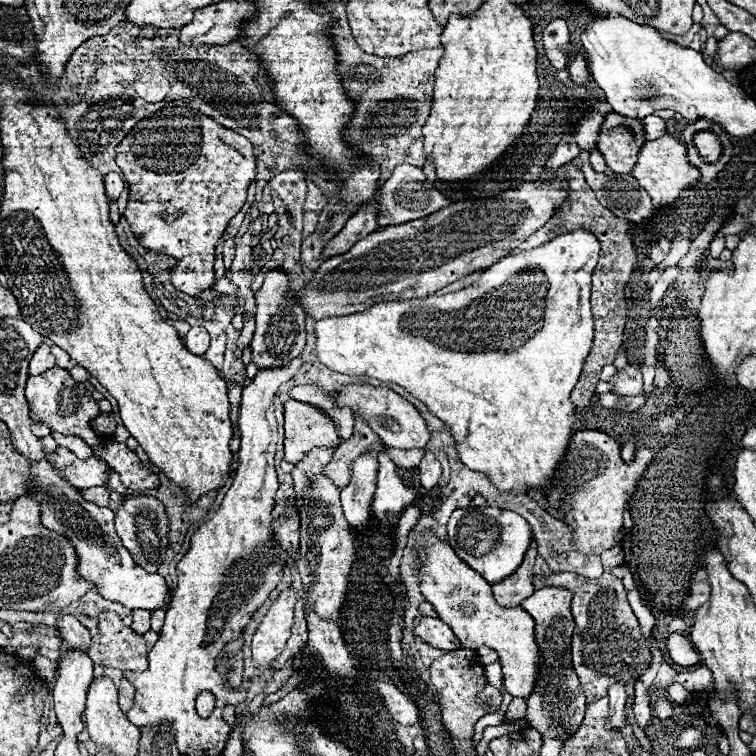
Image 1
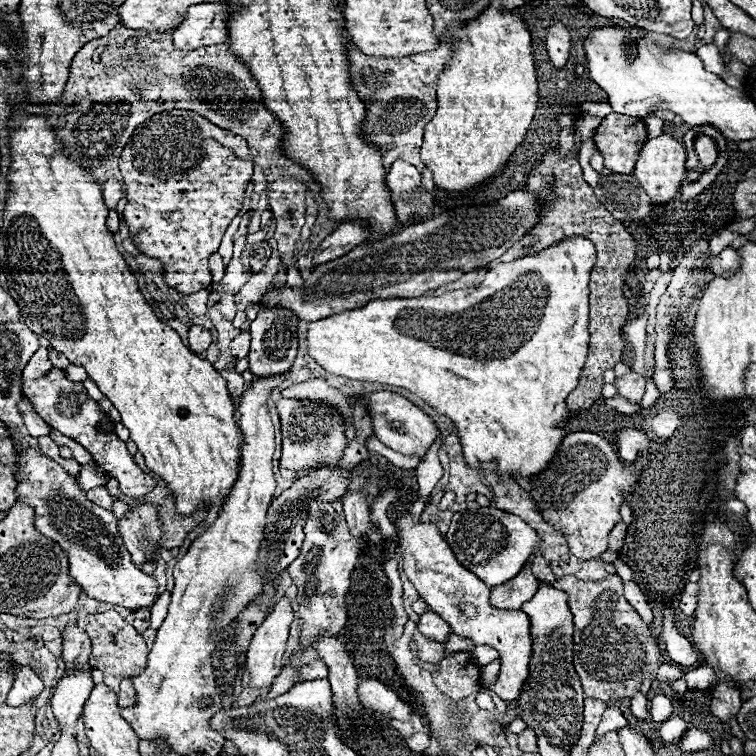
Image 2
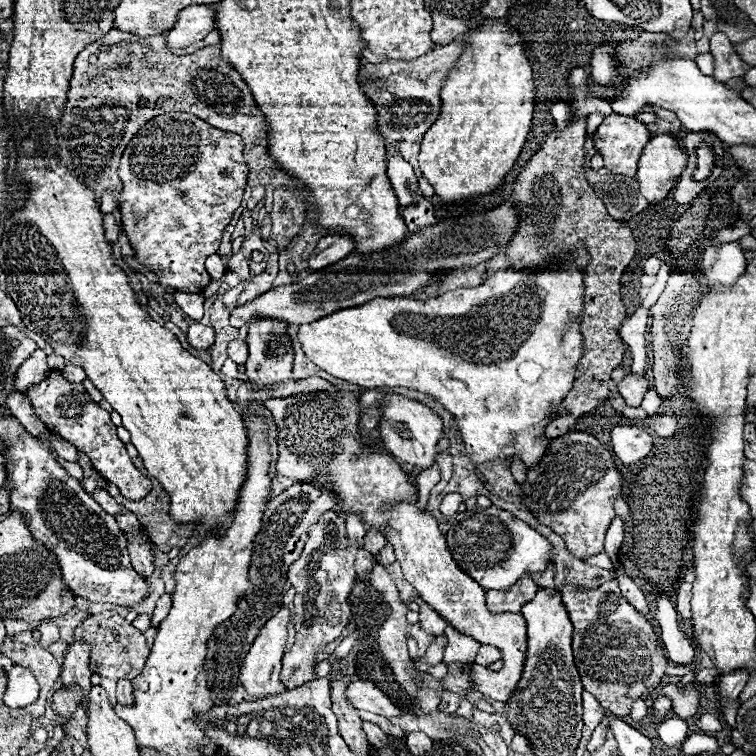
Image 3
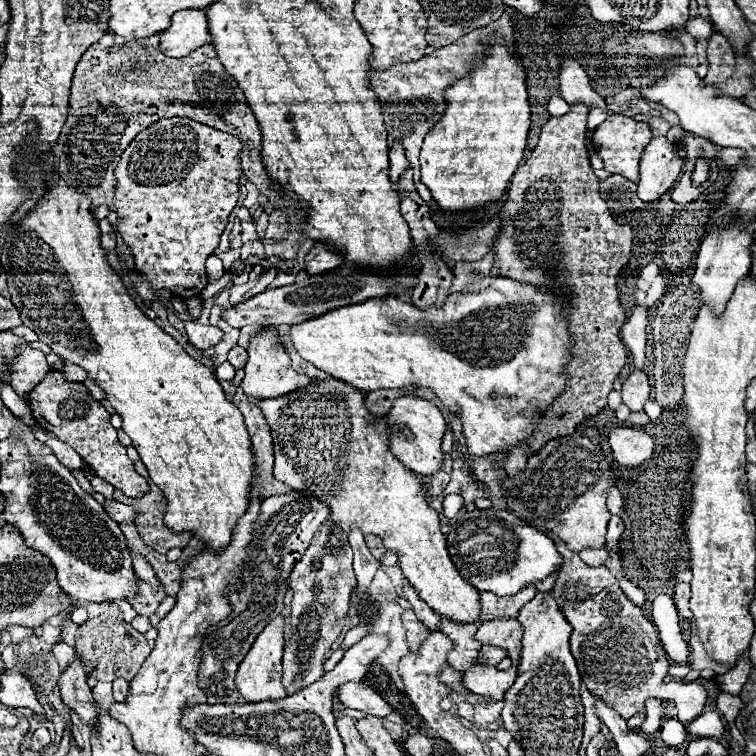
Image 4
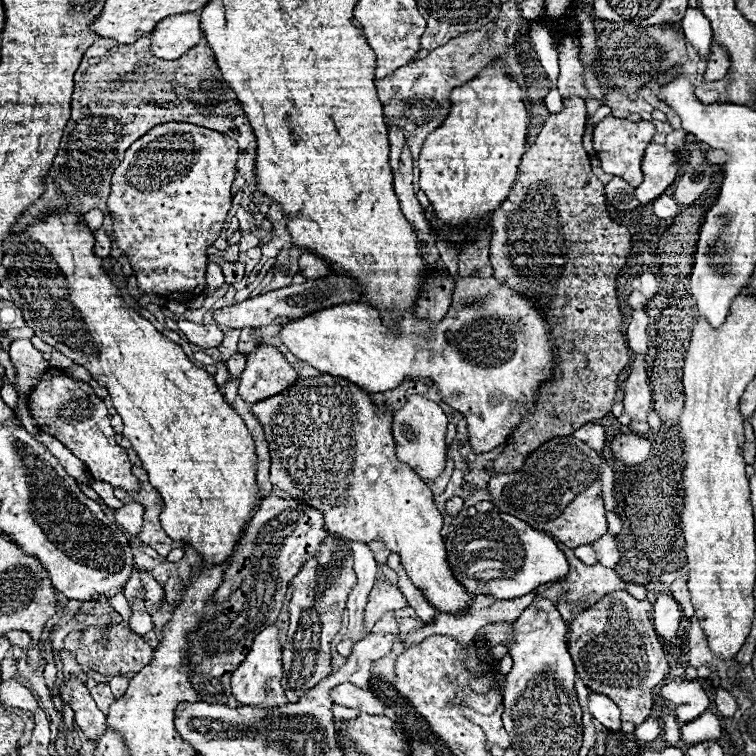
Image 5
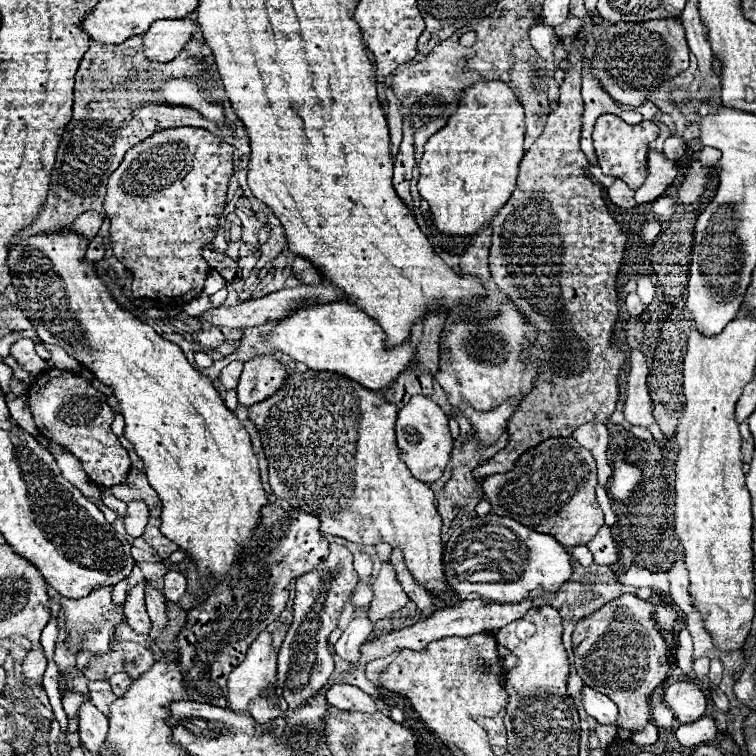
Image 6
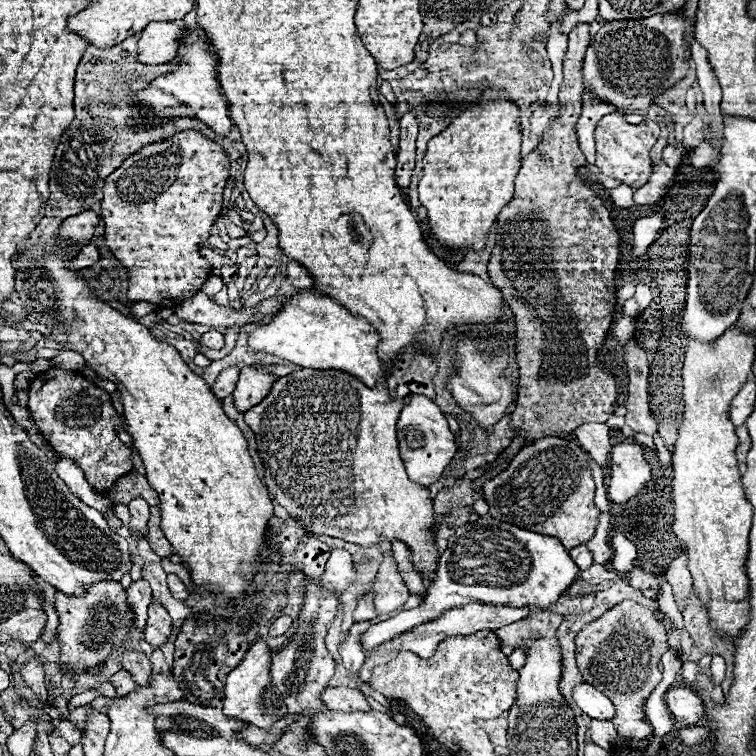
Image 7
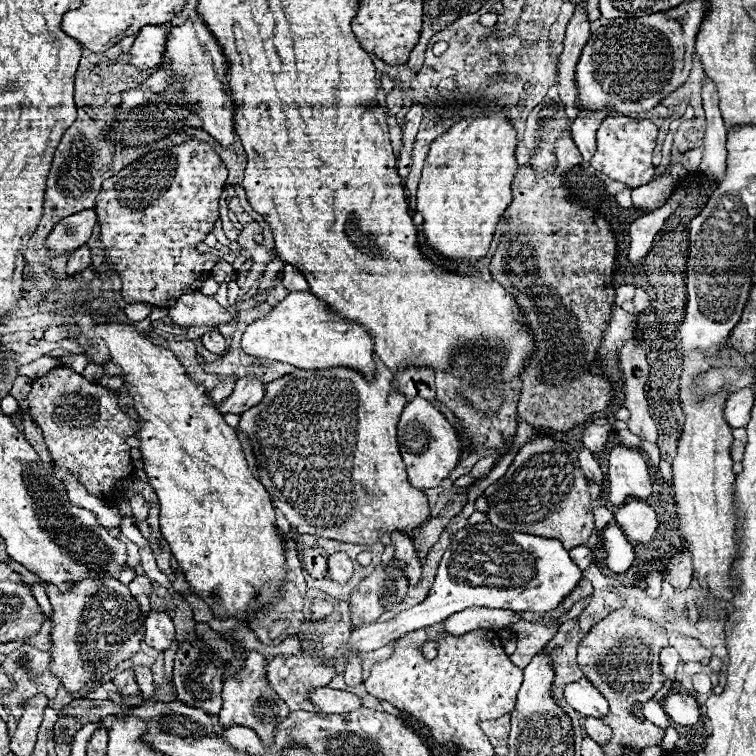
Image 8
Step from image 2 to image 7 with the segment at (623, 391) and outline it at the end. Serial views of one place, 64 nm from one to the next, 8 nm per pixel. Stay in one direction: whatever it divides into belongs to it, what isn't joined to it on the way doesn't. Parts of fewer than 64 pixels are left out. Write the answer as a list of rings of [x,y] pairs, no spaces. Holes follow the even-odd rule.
[[[636,340],[629,341],[624,347],[624,362],[628,370],[628,398],[626,398],[626,424],[634,432],[644,432],[648,436],[656,434],[656,420],[648,402],[648,378],[650,362],[646,352]]]

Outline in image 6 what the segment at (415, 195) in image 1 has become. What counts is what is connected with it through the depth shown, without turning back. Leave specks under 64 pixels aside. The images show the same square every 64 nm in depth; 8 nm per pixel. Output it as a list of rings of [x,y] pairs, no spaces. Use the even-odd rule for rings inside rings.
[[[385,88],[385,94],[389,106],[387,122],[390,124],[390,142],[392,142],[392,156],[398,154],[400,140],[402,140],[402,112],[401,102],[397,99],[391,89]]]

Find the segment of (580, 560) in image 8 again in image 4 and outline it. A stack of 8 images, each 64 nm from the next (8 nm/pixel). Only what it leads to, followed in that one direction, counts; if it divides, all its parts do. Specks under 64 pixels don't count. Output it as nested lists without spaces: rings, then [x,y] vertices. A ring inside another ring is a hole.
[[[586,548],[586,550],[580,550],[578,556],[590,566],[602,566],[608,558],[608,552],[602,548]]]

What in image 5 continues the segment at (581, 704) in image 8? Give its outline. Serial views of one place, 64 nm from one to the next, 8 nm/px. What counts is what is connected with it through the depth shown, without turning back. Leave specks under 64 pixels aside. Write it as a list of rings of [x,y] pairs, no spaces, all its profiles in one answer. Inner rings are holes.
[[[590,692],[590,696],[588,696],[588,710],[598,722],[602,722],[612,732],[620,734],[620,726],[622,726],[620,710],[610,698],[606,698],[602,694],[596,694],[596,692]]]

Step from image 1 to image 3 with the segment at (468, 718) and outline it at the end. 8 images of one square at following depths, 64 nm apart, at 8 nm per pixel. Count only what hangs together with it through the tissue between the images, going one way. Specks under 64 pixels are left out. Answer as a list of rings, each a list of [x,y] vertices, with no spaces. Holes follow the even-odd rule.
[[[450,664],[448,666],[448,676],[442,680],[442,686],[458,696],[466,696],[472,692],[472,682],[470,682],[470,666],[466,664]]]

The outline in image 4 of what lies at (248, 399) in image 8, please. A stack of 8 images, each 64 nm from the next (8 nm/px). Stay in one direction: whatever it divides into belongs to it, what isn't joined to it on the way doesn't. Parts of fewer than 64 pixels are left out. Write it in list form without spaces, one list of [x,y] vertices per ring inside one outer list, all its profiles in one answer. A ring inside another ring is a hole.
[[[262,330],[260,334],[256,334],[250,342],[250,348],[248,348],[248,362],[244,366],[244,380],[242,380],[242,390],[246,396],[254,396],[254,398],[278,398],[278,396],[284,396],[292,390],[298,390],[298,388],[304,388],[312,382],[312,378],[306,378],[306,376],[300,376],[292,370],[290,366],[290,356],[286,354],[284,346],[278,344],[278,336],[276,332],[268,332],[268,330]]]

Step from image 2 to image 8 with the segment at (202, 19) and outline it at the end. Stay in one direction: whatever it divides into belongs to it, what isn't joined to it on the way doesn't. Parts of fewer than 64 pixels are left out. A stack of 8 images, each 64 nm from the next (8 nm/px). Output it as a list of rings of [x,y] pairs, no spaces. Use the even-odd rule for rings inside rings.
[[[144,26],[132,48],[130,48],[130,64],[138,66],[140,70],[148,70],[160,64],[160,58],[164,54],[164,44],[166,44],[166,34],[170,28],[164,26]]]

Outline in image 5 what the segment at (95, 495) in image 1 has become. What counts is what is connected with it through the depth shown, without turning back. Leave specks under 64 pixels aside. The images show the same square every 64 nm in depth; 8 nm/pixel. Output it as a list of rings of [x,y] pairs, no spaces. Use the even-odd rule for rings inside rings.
[[[138,502],[124,504],[120,510],[116,510],[116,520],[124,526],[130,536],[138,536],[144,522],[144,506]]]

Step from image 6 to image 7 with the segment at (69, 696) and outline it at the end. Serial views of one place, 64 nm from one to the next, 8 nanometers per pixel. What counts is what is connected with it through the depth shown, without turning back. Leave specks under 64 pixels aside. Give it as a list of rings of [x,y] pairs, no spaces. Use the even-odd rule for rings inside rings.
[[[88,690],[88,692],[84,692],[84,694],[76,694],[76,696],[72,696],[70,702],[68,702],[68,710],[76,710],[76,708],[80,708],[80,706],[86,706],[86,704],[90,704],[94,698],[98,698],[98,696],[104,696],[104,694],[98,692],[98,690]]]

